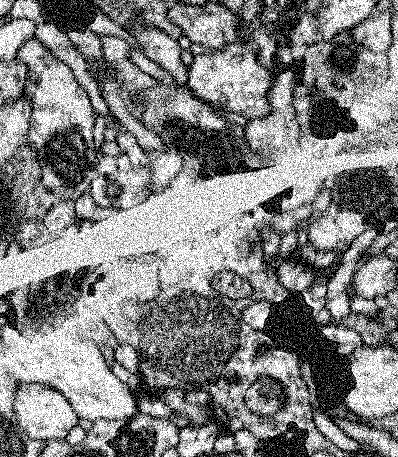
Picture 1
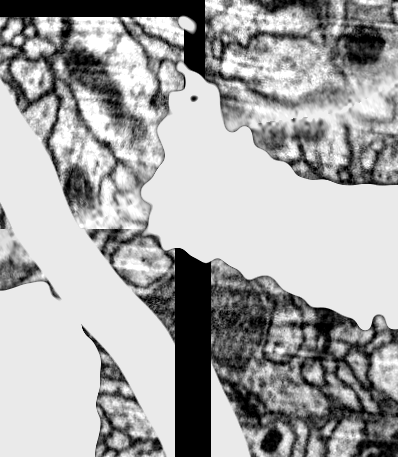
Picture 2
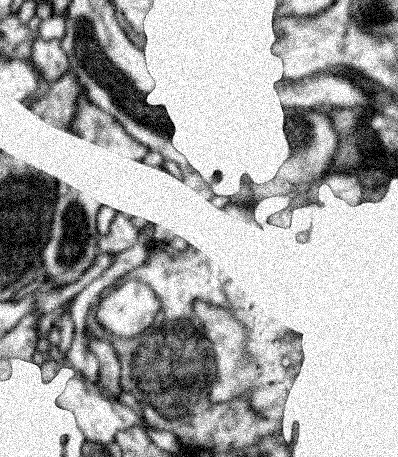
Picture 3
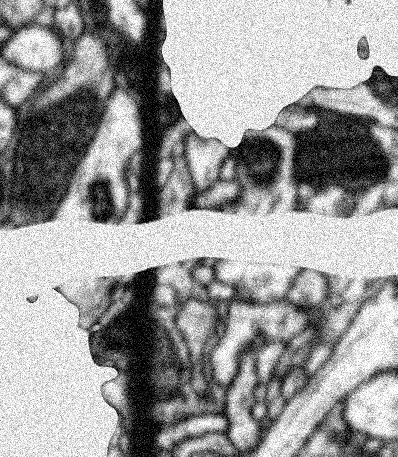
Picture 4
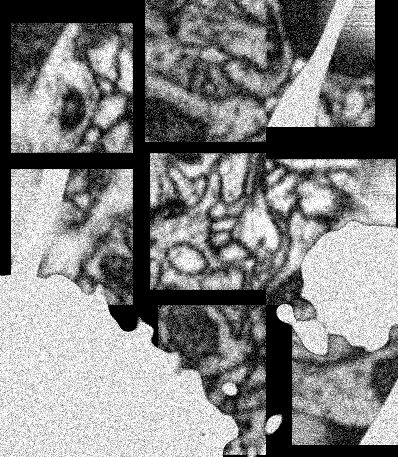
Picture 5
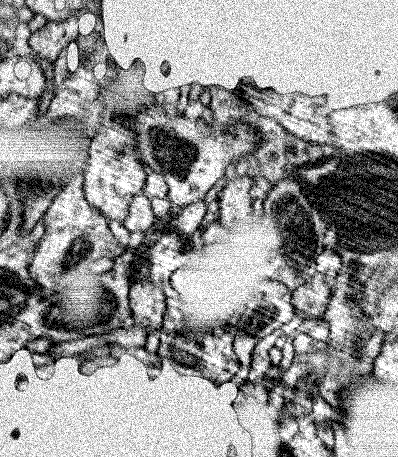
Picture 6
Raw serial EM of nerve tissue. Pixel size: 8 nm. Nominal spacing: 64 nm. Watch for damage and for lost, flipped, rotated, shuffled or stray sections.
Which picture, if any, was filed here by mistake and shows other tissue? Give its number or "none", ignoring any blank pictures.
none

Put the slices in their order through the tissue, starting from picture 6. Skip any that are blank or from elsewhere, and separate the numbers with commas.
6, 5, 4, 3, 2, 1

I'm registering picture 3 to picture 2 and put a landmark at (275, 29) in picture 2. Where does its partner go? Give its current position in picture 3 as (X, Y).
(283, 9)

